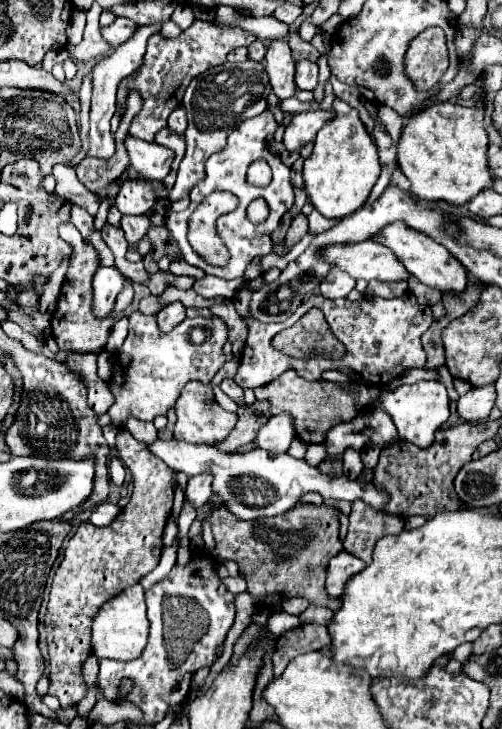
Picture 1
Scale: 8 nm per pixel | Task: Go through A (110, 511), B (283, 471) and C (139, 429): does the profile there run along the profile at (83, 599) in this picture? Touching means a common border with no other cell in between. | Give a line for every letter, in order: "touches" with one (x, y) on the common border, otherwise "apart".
A: touches (104, 525)
B: touches (160, 459)
C: touches (135, 437)

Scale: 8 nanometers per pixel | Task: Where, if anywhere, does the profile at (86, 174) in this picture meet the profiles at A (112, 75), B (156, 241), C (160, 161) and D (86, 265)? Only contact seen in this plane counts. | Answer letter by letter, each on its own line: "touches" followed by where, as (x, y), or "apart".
A: touches (111, 157)
B: apart
C: touches (125, 150)
D: apart

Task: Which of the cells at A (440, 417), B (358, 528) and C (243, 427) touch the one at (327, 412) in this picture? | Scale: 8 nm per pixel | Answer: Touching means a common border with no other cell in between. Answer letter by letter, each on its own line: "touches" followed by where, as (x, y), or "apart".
A: touches (374, 396)
B: apart
C: touches (268, 401)

